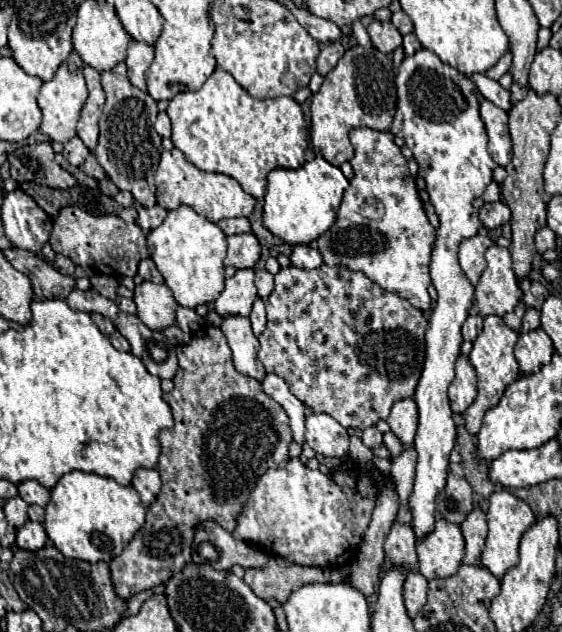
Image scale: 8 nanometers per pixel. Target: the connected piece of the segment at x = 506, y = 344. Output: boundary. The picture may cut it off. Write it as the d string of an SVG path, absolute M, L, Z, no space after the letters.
M488 315L484 317L484 329L482 333L478 335L478 339L474 341L474 349L468 357L468 361L472 363L472 367L476 369L476 377L478 377L478 397L474 399L474 403L466 409L464 413L464 419L466 419L466 429L470 435L476 435L480 425L482 425L482 417L484 413L496 405L504 393L504 389L516 381L520 369L518 369L518 363L514 359L514 345L516 345L516 339L518 339L518 333L512 331L500 317L496 315Z

